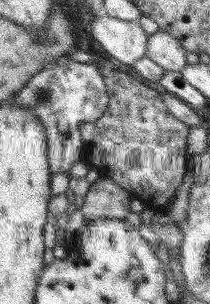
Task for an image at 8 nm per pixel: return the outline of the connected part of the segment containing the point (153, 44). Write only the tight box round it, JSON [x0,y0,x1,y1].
[145,30,187,71]

